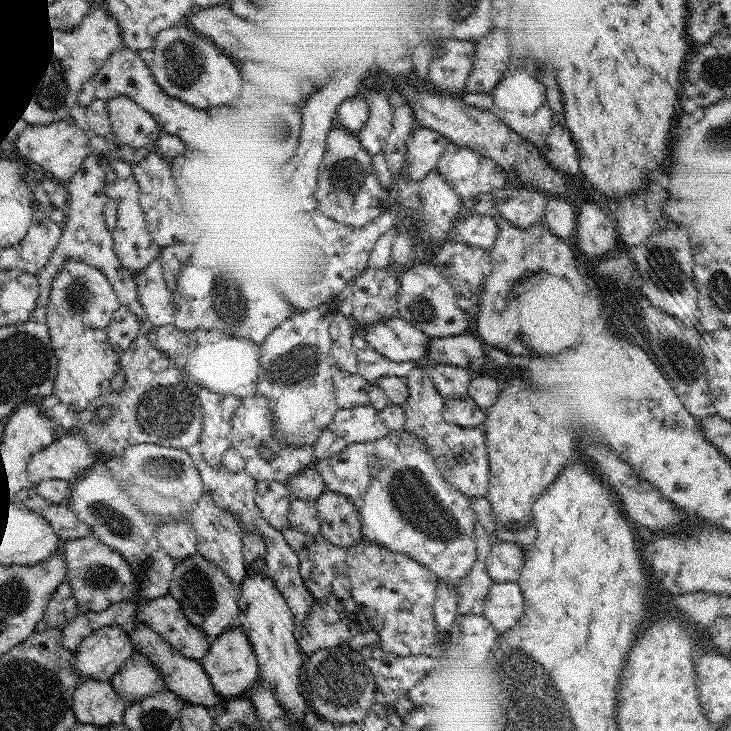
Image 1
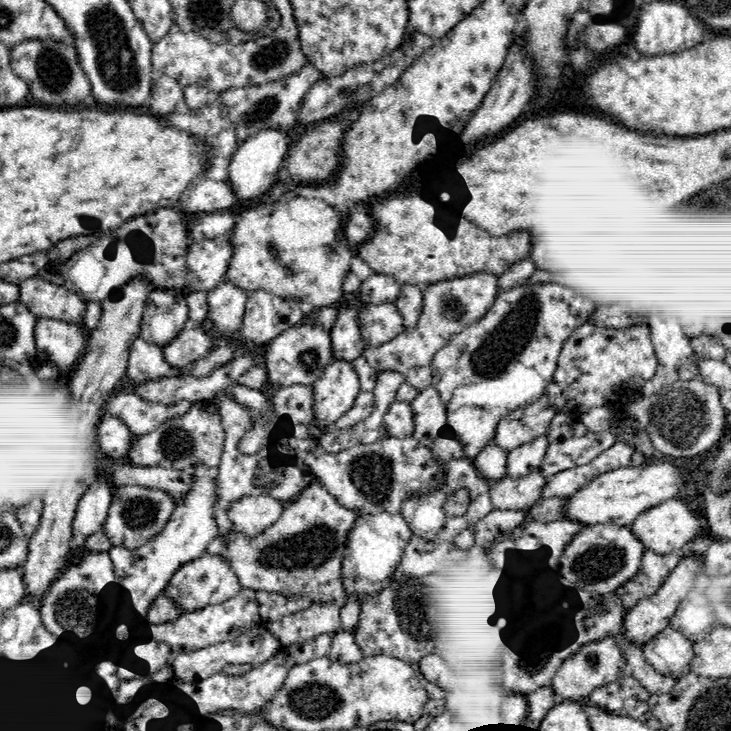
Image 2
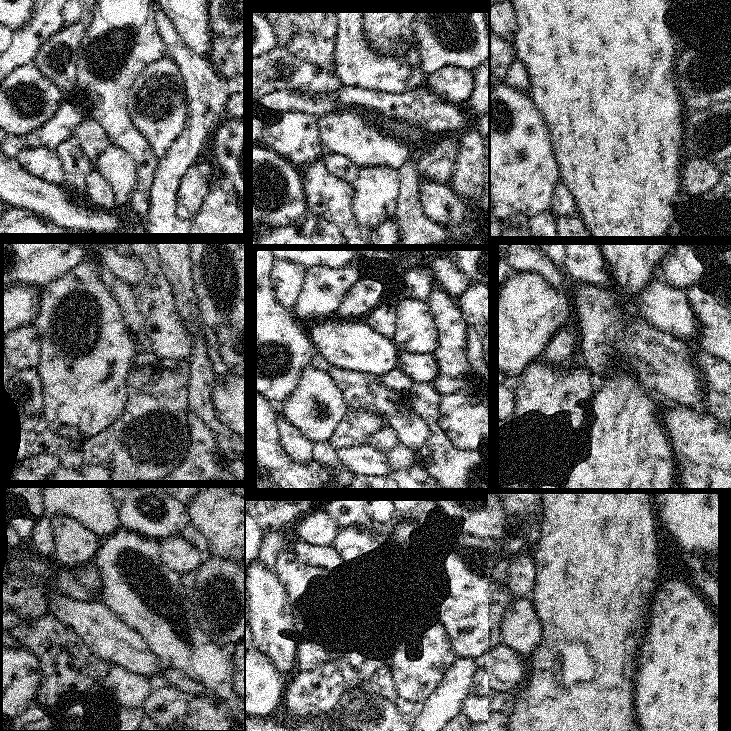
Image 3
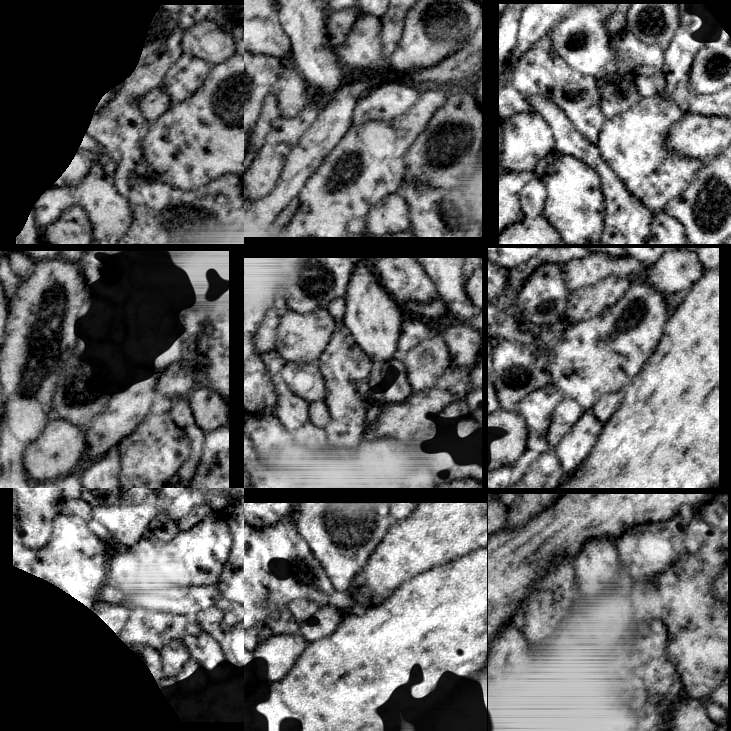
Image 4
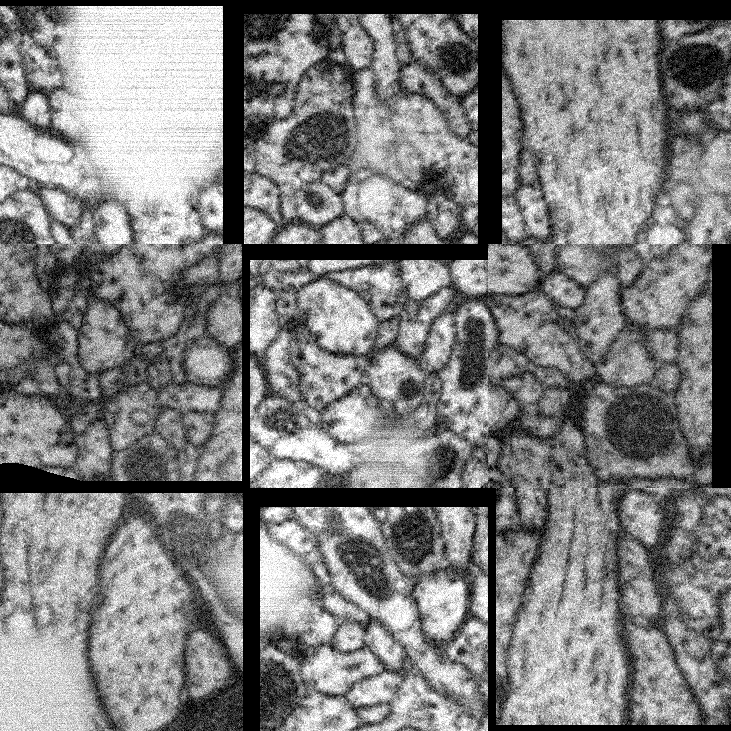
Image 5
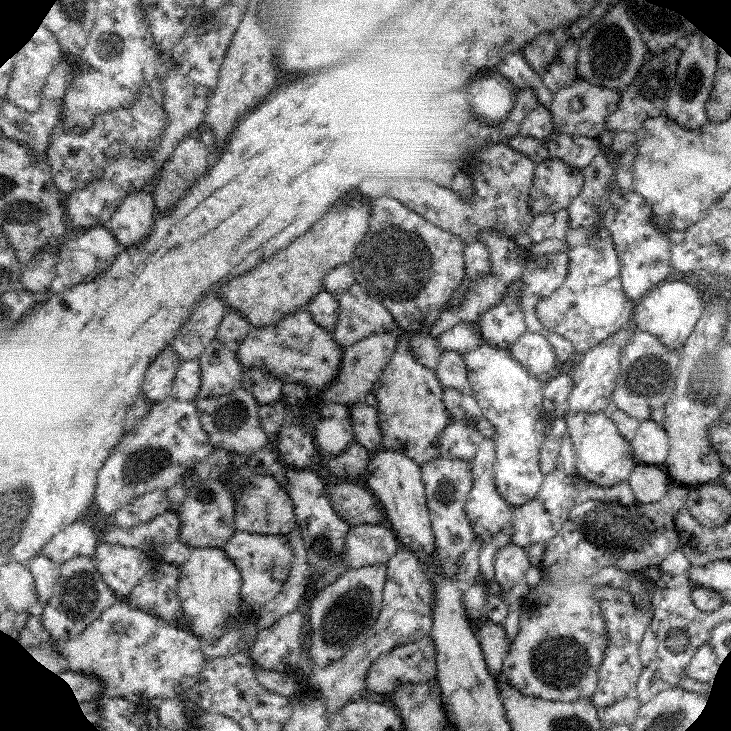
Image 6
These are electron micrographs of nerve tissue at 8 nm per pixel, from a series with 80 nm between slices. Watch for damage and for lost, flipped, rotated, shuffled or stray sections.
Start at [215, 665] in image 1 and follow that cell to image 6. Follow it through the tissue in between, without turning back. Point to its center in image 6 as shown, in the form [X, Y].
[670, 310]

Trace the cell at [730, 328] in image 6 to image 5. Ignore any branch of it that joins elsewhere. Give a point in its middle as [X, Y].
[378, 639]

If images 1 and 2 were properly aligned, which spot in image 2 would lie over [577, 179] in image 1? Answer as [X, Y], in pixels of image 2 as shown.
[168, 207]

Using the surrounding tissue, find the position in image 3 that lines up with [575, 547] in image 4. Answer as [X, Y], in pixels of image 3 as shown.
[650, 321]

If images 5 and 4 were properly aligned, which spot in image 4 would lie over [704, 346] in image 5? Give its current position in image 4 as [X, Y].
[450, 514]

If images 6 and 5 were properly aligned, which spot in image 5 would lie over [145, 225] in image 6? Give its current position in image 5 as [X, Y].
[634, 525]

